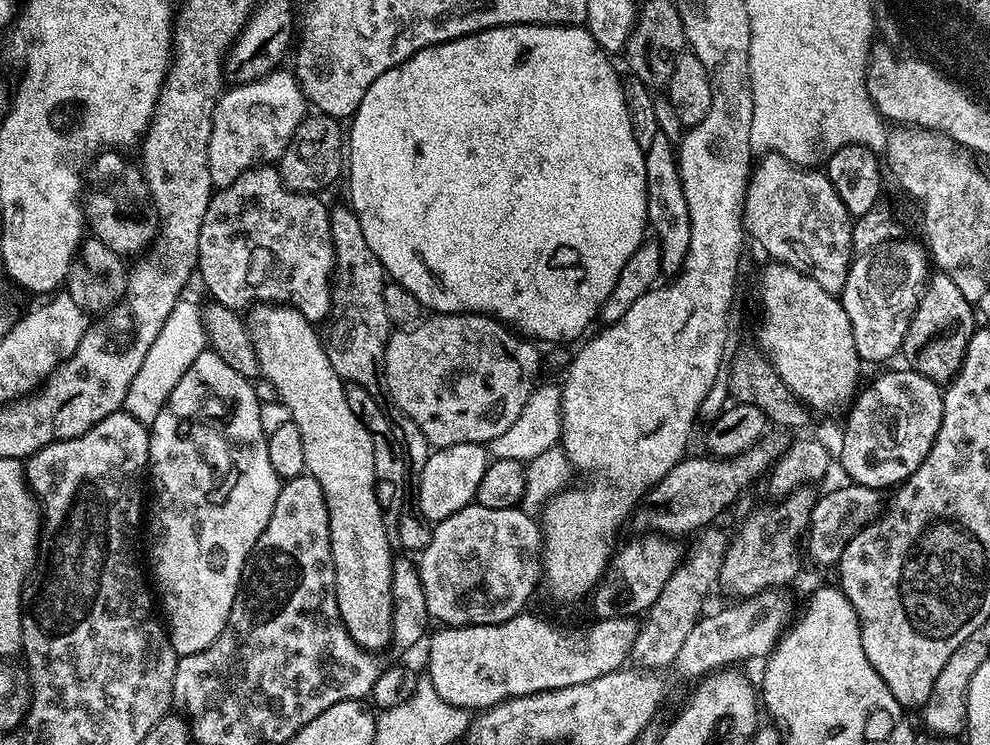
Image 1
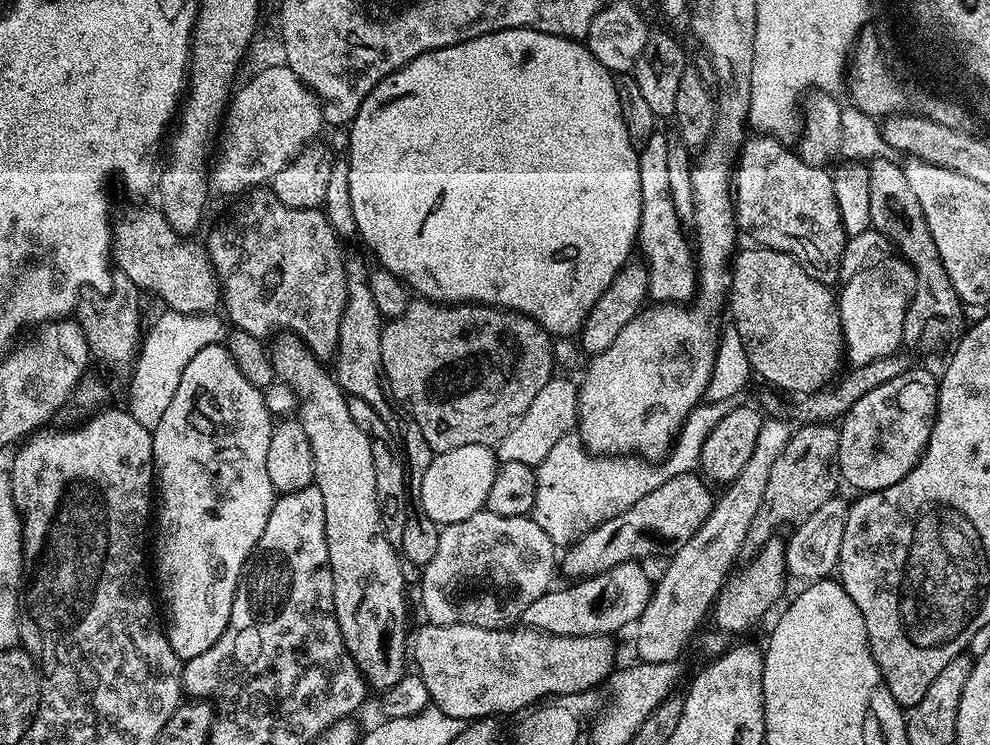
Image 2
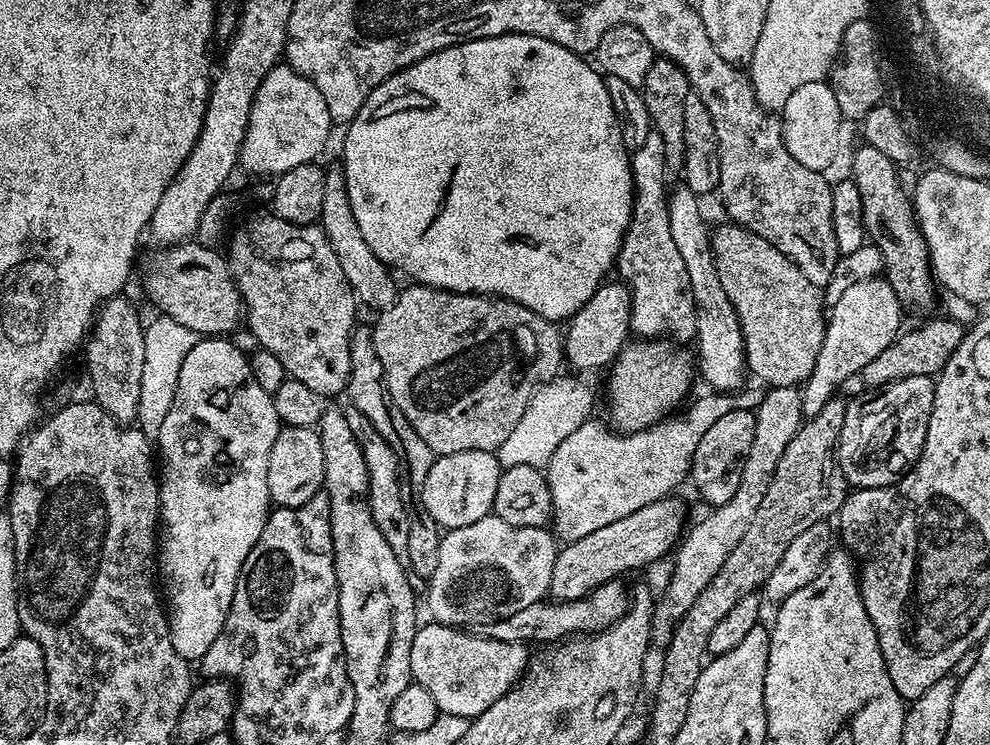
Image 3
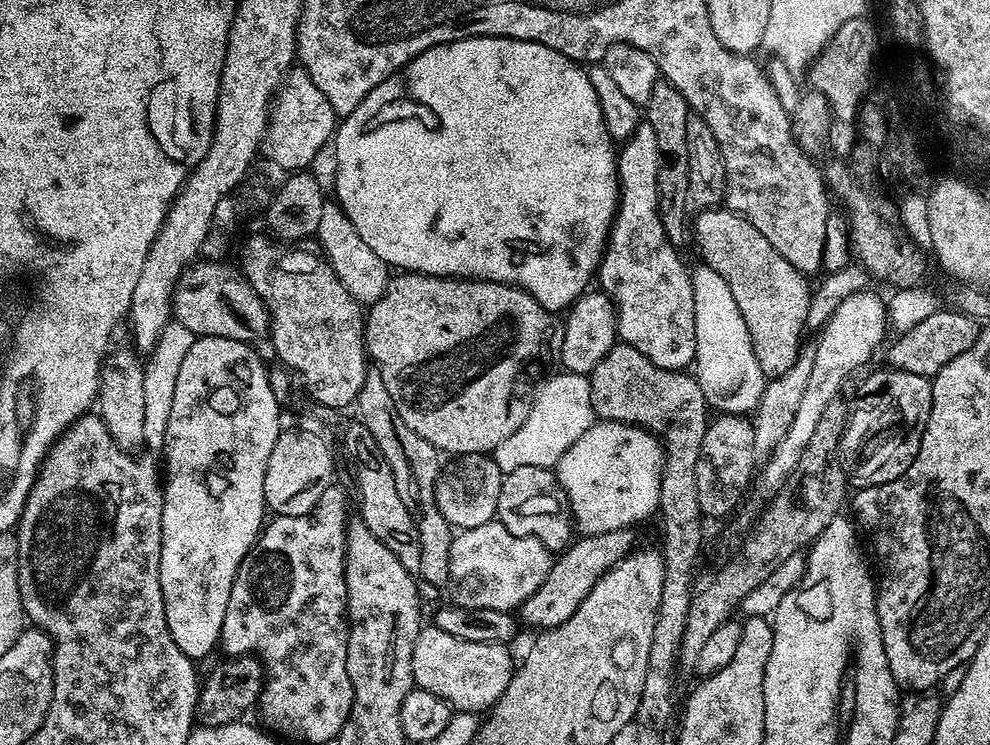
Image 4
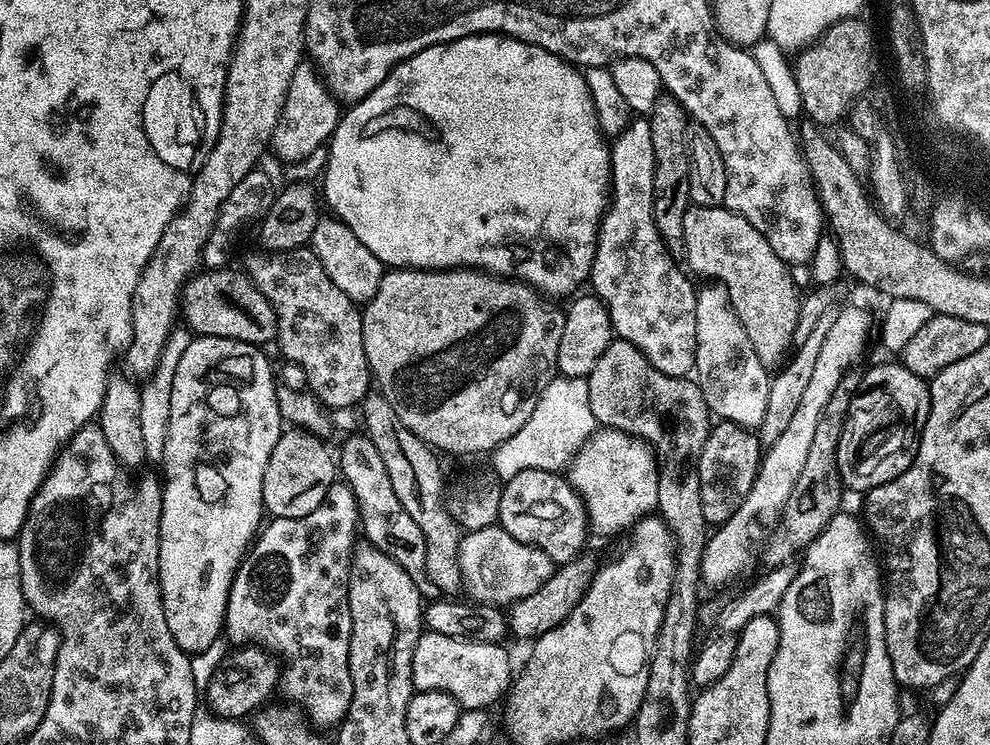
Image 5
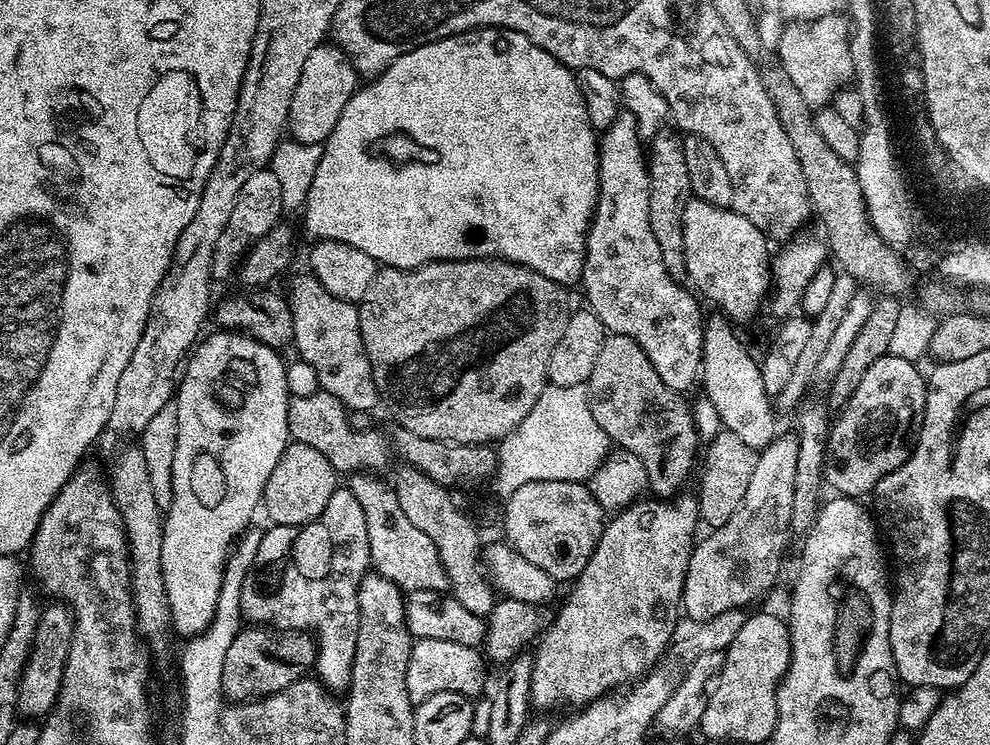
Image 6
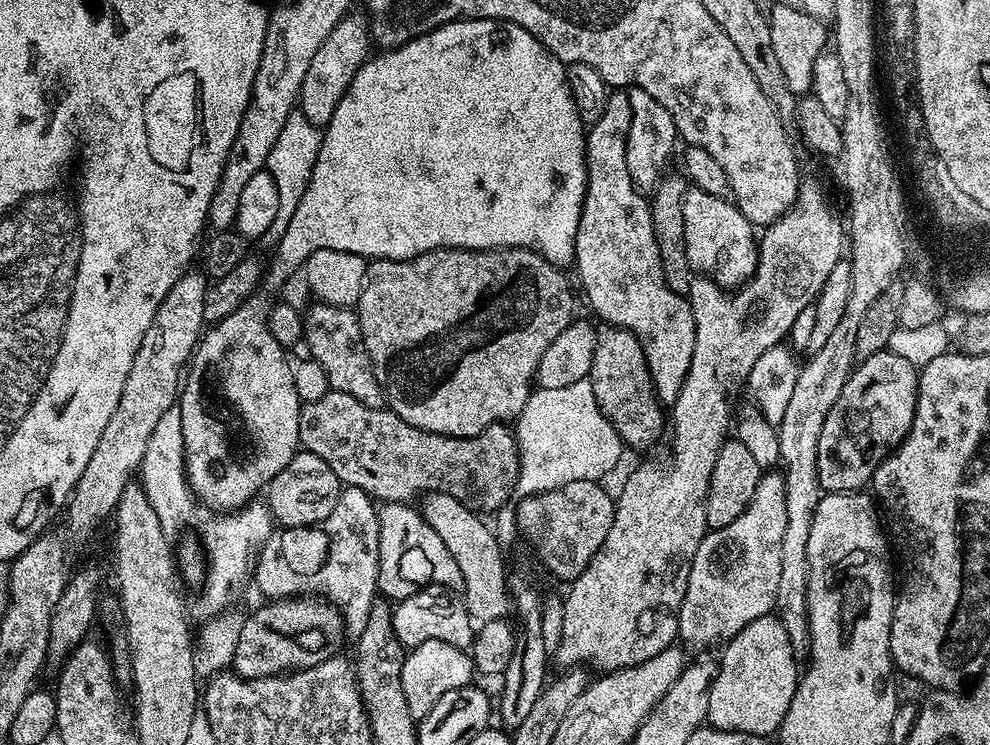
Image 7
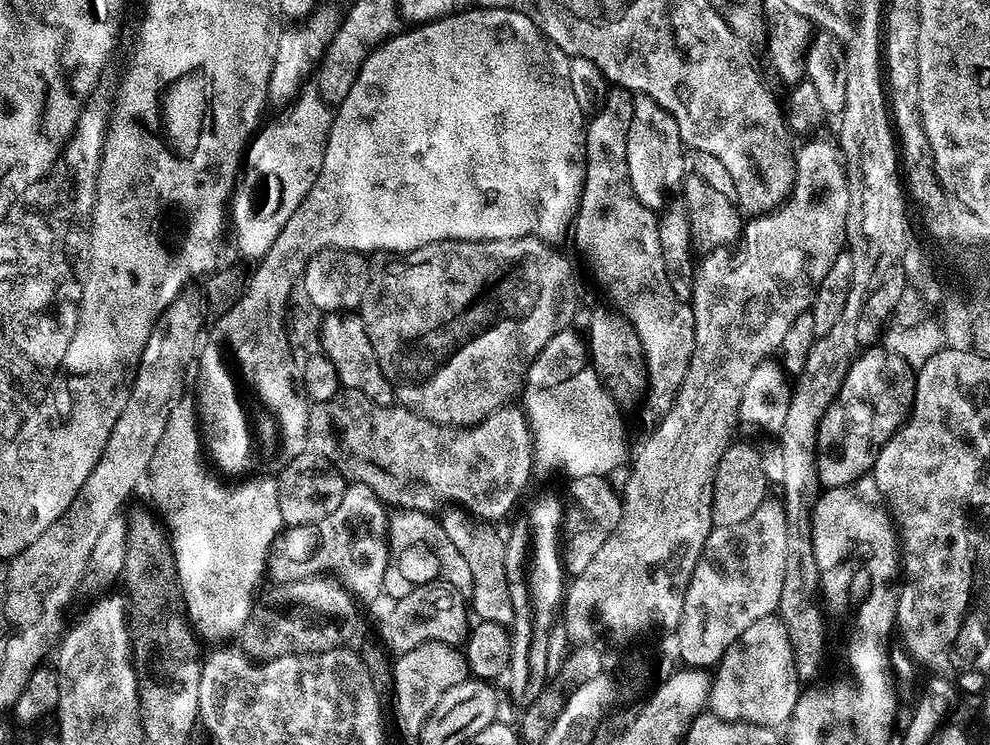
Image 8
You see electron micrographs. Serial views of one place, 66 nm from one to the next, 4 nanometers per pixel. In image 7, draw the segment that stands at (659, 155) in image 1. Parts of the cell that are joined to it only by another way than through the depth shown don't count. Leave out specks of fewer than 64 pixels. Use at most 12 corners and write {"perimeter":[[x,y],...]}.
{"perimeter":[[627,91],[587,129],[574,269],[630,330],[661,405],[694,358],[652,209],[626,164]]}

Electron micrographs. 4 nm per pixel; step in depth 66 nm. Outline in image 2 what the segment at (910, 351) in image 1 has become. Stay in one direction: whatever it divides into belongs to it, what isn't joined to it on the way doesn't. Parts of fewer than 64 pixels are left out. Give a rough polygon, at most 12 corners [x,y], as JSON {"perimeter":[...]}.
{"perimeter":[[867,161],[870,222],[912,265],[905,345],[936,352],[965,305],[904,169]]}

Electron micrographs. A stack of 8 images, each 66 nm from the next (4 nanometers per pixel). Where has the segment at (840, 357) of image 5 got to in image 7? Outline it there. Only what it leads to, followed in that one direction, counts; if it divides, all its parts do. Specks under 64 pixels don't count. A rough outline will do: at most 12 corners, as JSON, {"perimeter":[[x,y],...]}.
{"perimeter":[[784,477],[694,554],[679,639],[708,648],[776,607]]}

